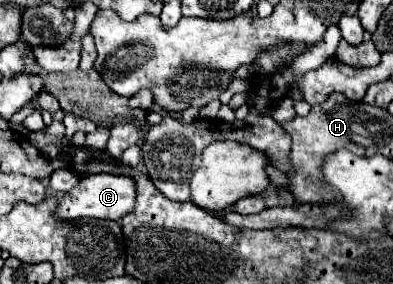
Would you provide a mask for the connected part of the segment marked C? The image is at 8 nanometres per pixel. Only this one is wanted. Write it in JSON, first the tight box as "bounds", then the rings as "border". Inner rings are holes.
{"bounds":[57,174,135,220],"border":[[[91,174],[81,178],[81,182],[65,194],[59,202],[57,218],[61,220],[77,220],[77,218],[103,218],[103,220],[119,220],[133,210],[135,204],[135,180],[131,176],[121,174]]]}

